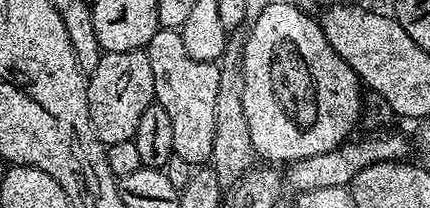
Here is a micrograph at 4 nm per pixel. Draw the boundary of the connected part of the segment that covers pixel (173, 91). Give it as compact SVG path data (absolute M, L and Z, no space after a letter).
M159 28L155 36L151 36L147 53L151 60L151 76L155 80L156 105L167 111L171 119L174 155L187 160L194 168L208 163L215 144L215 99L219 96L220 65L195 60L191 52L187 52L187 44L183 44L180 29Z

